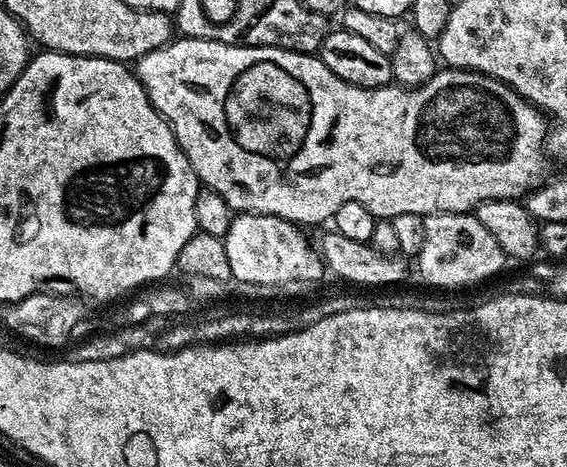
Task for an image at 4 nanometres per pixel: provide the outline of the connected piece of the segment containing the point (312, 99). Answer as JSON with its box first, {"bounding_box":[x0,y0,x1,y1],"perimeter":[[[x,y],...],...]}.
{"bounding_box":[134,37,550,225],"perimeter":[[[183,37],[173,38],[165,47],[154,49],[153,52],[146,53],[145,56],[136,60],[134,70],[140,83],[146,89],[146,93],[150,97],[150,101],[154,105],[154,109],[158,109],[163,115],[164,120],[172,126],[172,132],[176,135],[178,145],[182,149],[182,153],[190,161],[192,172],[200,180],[203,186],[214,189],[218,193],[222,193],[222,197],[226,197],[226,201],[231,205],[233,212],[236,213],[254,213],[255,215],[273,215],[274,217],[282,217],[289,219],[294,224],[305,225],[304,223],[324,223],[331,220],[337,213],[338,209],[342,209],[342,205],[346,205],[346,201],[358,201],[358,205],[366,205],[366,209],[370,209],[370,213],[375,215],[377,219],[390,219],[398,217],[402,213],[414,213],[415,215],[437,215],[439,211],[463,211],[465,213],[475,212],[476,207],[480,203],[485,203],[491,199],[515,199],[528,194],[533,187],[539,187],[542,182],[544,171],[544,159],[546,160],[546,140],[550,130],[549,120],[543,111],[539,111],[534,104],[529,103],[512,87],[508,87],[500,79],[495,79],[493,75],[483,75],[480,71],[467,71],[461,67],[445,66],[438,69],[434,73],[434,77],[430,77],[430,81],[426,81],[421,87],[414,87],[409,90],[407,87],[399,85],[389,85],[387,87],[359,87],[358,85],[350,85],[346,81],[342,81],[342,77],[338,77],[334,73],[330,73],[330,69],[326,69],[324,62],[315,54],[304,55],[301,51],[287,51],[281,47],[246,47],[239,43],[219,43],[216,39],[186,39]]]}

